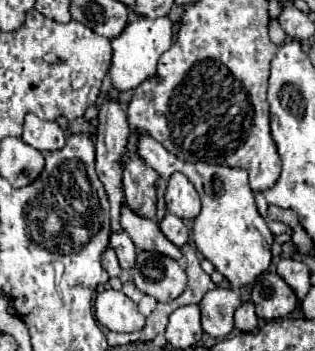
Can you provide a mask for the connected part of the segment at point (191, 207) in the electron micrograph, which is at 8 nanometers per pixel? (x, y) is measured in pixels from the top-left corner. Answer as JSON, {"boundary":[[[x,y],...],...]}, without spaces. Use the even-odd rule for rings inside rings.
{"boundary":[[[174,172],[174,176],[168,180],[166,210],[182,220],[192,220],[200,212],[200,196],[192,182],[180,172]]]}

